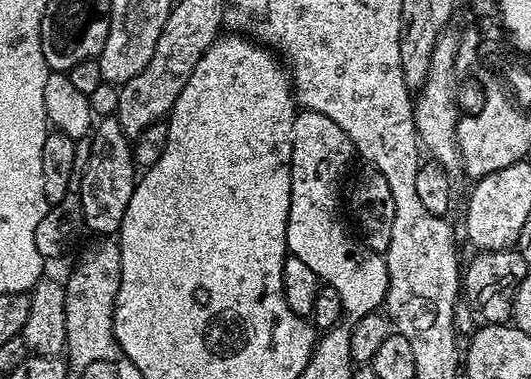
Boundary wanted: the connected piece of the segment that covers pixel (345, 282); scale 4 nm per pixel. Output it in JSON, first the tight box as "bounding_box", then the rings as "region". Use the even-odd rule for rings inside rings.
{"bounding_box":[285,110,389,321],"region":[[[302,110],[293,117],[293,148],[291,149],[291,209],[289,210],[289,224],[285,234],[285,246],[288,254],[299,257],[311,268],[311,273],[317,275],[324,286],[335,289],[339,293],[339,301],[343,305],[345,315],[356,321],[367,313],[378,310],[385,302],[385,294],[389,288],[387,265],[382,252],[373,251],[356,234],[353,235],[345,228],[341,220],[343,211],[343,195],[341,199],[341,178],[349,167],[349,162],[355,159],[355,148],[347,133],[331,121],[323,113]]]}

